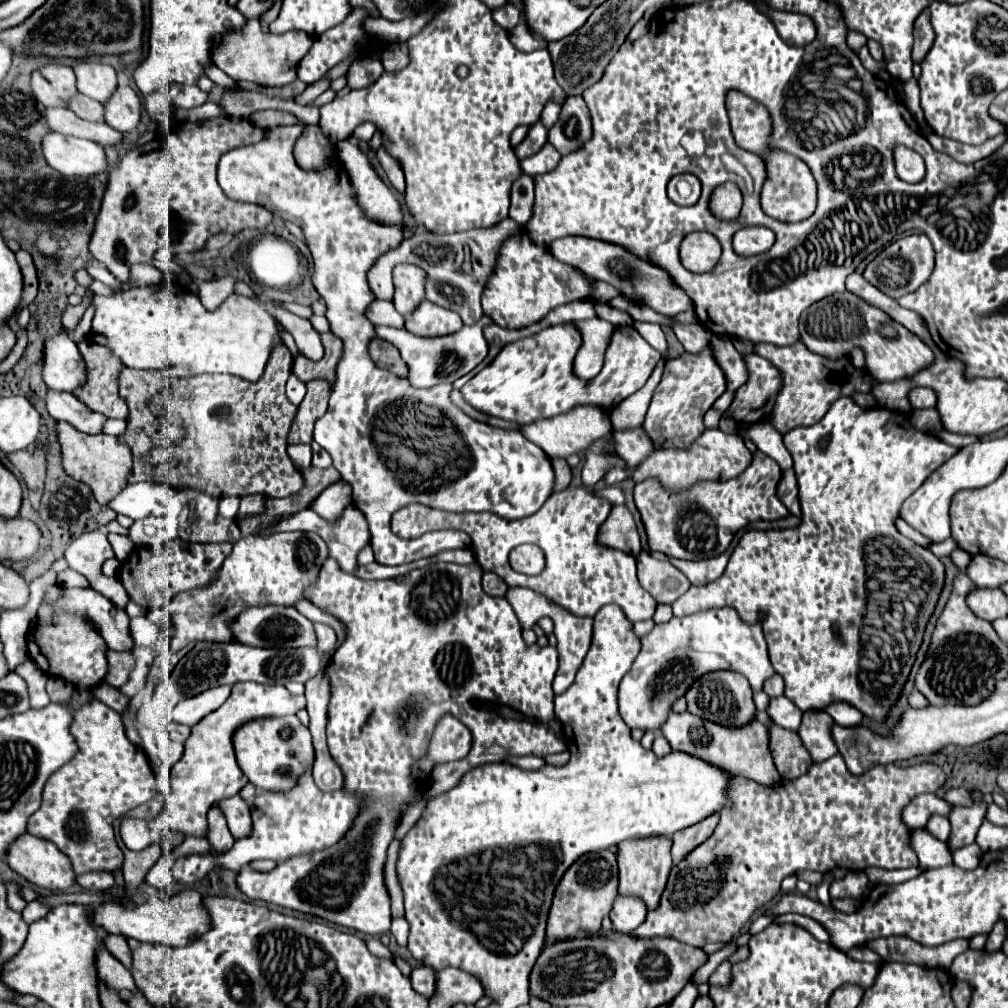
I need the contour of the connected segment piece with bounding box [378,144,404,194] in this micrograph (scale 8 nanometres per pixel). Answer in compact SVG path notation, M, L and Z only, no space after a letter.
M382 144L380 150L378 150L378 160L380 160L384 172L388 174L388 180L392 182L392 186L394 186L400 194L404 194L404 172L402 172L402 166L400 166L400 162L396 162L396 158L392 158L392 156L386 152L384 144Z

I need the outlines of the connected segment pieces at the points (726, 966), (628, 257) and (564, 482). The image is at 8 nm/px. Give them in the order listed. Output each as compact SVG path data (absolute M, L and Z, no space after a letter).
M722 962L710 976L710 986L728 986L728 980L732 982L732 964Z
M566 236L560 240L554 240L554 254L560 262L580 268L594 280L612 284L614 288L620 290L622 296L638 298L638 302L644 302L646 306L672 306L672 312L686 312L694 308L692 300L684 294L684 290L680 290L670 280L670 276L664 270L632 256L628 250L616 244L608 244L608 242L600 242L600 240L584 238L584 236Z
M552 458L552 466L554 466L554 474L556 474L554 490L564 490L570 484L570 480L572 480L570 468L568 468L566 460L562 460L562 458Z

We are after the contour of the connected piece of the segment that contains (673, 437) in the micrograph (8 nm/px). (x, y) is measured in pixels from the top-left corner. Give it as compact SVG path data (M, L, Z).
M704 348L698 354L684 352L678 358L668 358L662 374L662 382L654 392L646 420L642 424L644 432L654 444L654 450L660 448L688 448L692 440L700 436L704 428L704 414L712 404L726 392L726 378L718 366L712 348Z

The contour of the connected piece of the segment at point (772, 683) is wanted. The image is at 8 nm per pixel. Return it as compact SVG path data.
M779 674L773 675L764 683L763 691L770 697L778 697L784 694L784 680Z

